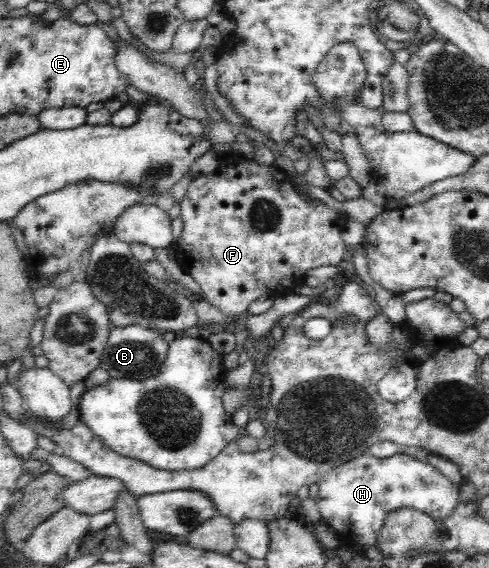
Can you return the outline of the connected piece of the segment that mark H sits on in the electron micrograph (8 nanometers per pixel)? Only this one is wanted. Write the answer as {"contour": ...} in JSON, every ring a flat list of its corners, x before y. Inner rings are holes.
{"contour":[[405,452,382,459,363,454,327,471,317,484,319,490,315,500,318,511,329,526,337,531,342,546,374,546,376,534,387,513,401,507,414,508,433,518,445,518,460,495,460,484,449,481,436,467]]}

